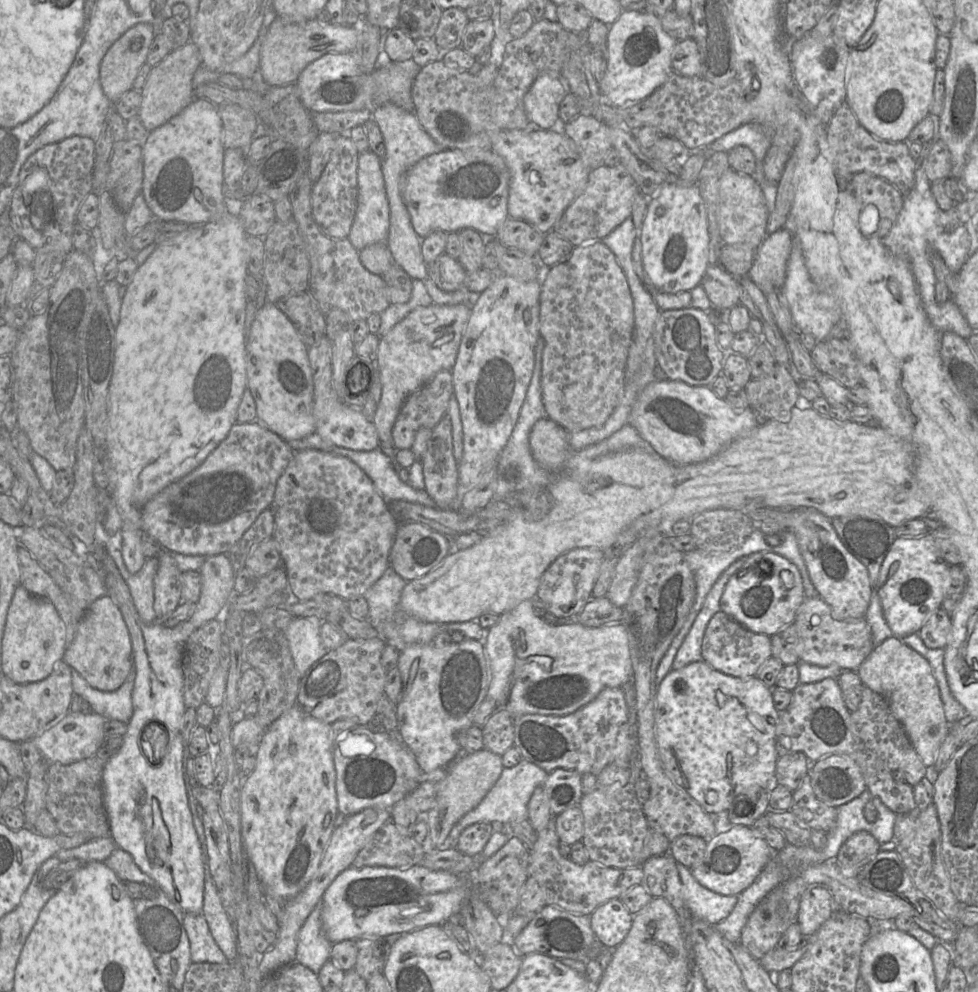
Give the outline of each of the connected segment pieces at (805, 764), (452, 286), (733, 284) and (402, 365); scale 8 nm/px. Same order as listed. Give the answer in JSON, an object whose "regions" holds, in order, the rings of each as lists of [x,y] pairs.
{"regions":[[[[795,752],[778,758],[776,763],[776,784],[781,784],[795,791],[808,774],[811,763],[804,753]]],[[[442,253],[427,264],[427,275],[443,291],[455,291],[465,287],[466,270],[457,259]]],[[[720,264],[706,267],[700,285],[715,311],[728,311],[740,302],[740,287],[737,278]]],[[[433,303],[427,307],[419,307],[380,338],[376,370],[381,379],[382,396],[372,418],[380,440],[379,447],[393,447],[393,425],[405,400],[438,372],[452,371],[470,309],[469,304]]]]}

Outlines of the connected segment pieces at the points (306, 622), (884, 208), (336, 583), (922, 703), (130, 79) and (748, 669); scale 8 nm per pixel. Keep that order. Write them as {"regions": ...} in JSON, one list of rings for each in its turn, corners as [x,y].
{"regions":[[[[314,616],[294,617],[283,630],[300,677],[328,651],[321,641],[321,624]]],[[[867,172],[853,174],[850,183],[855,197],[860,202],[860,211],[868,205],[873,205],[878,209],[879,216],[895,222],[904,198],[895,186]]],[[[319,450],[296,451],[288,466],[277,480],[273,501],[270,505],[274,516],[273,538],[279,546],[282,564],[288,578],[288,592],[298,601],[309,600],[319,594],[331,594],[350,600],[364,593],[383,575],[389,566],[389,553],[399,525],[389,510],[388,503],[377,492],[369,477],[350,459]]],[[[893,636],[874,648],[872,653],[858,668],[857,674],[864,686],[881,694],[887,700],[891,712],[902,725],[921,761],[927,768],[932,768],[935,765],[938,751],[949,732],[951,724],[946,720],[939,687],[929,662],[908,647],[901,638]]],[[[139,23],[119,37],[104,55],[100,64],[100,84],[113,104],[132,89],[155,35],[150,24]]],[[[719,610],[709,621],[703,642],[703,660],[712,668],[738,678],[755,677],[763,663],[772,657],[771,636],[755,633]]]]}

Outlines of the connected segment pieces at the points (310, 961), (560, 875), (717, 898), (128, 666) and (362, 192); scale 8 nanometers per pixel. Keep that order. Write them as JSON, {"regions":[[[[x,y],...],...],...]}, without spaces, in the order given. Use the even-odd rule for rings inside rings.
{"regions":[[[[322,901],[318,903],[304,924],[297,940],[296,960],[314,973],[318,973],[324,963],[330,959],[332,943],[328,940],[322,924]]],[[[555,817],[548,825],[538,832],[538,837],[530,851],[528,876],[534,877],[546,893],[546,904],[556,905],[577,915],[588,915],[601,904],[611,898],[621,897],[621,895],[631,887],[641,884],[643,879],[642,867],[615,868],[601,865],[589,860],[585,864],[577,864],[570,858],[563,857],[559,852],[560,840],[556,833]]],[[[677,862],[684,899],[695,919],[711,925],[723,921],[734,909],[738,895],[722,895],[702,886],[691,870]]],[[[104,595],[90,604],[63,660],[98,690],[115,691],[124,683],[133,668],[132,642],[122,613],[110,596]]],[[[371,150],[358,157],[358,197],[355,218],[348,239],[357,251],[375,243],[385,243],[389,232],[389,204],[386,195],[381,160]]]]}

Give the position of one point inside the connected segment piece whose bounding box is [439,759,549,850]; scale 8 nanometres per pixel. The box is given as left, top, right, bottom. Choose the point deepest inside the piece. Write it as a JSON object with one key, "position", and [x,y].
{"position":[507,801]}

